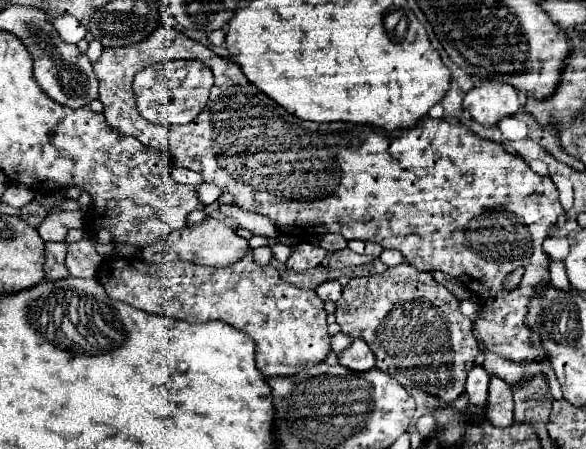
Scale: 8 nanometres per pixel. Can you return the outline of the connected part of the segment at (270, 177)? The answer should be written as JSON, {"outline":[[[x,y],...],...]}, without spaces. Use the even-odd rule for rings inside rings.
{"outline":[[[158,26],[140,44],[104,48],[94,62],[106,122],[122,134],[138,138],[152,150],[156,134],[154,124],[138,114],[132,80],[136,72],[146,66],[174,58],[200,60],[210,66],[214,74],[214,86],[200,116],[188,126],[168,128],[168,148],[174,154],[176,166],[200,172],[204,182],[230,192],[240,208],[272,218],[280,230],[310,228],[320,230],[322,234],[338,232],[346,240],[378,242],[382,248],[400,250],[406,262],[420,272],[442,270],[454,278],[461,278],[466,286],[476,287],[472,288],[472,294],[480,296],[478,300],[484,302],[484,314],[474,320],[474,336],[486,350],[498,352],[512,362],[542,362],[548,358],[548,350],[532,342],[532,332],[526,326],[530,298],[536,296],[538,286],[550,282],[550,258],[544,252],[542,242],[550,236],[550,228],[558,222],[558,216],[564,214],[558,190],[548,176],[532,172],[520,156],[504,152],[502,144],[484,140],[462,124],[450,124],[430,116],[426,116],[418,128],[400,132],[396,138],[360,124],[320,124],[300,120],[250,84],[236,62],[220,58],[210,48],[170,26]],[[518,266],[526,268],[520,288],[504,292],[502,280]]]}

